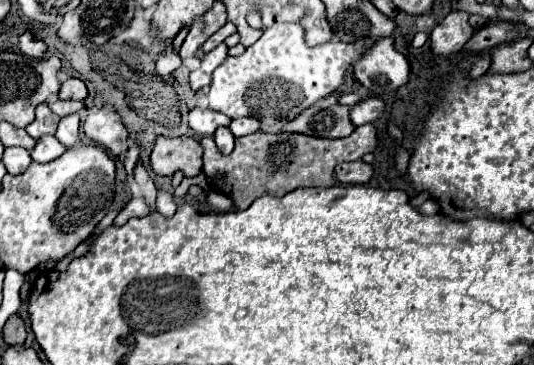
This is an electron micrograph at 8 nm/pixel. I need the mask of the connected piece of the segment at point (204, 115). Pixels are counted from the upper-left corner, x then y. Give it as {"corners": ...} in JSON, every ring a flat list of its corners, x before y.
{"corners":[[195,106,191,112,189,112,189,126,197,132,197,134,213,134,219,126,229,126,231,118,221,114,221,112,215,112,215,110,209,110,209,108,199,108]]}

